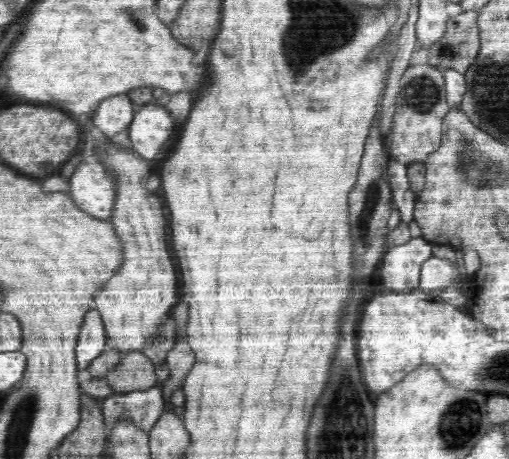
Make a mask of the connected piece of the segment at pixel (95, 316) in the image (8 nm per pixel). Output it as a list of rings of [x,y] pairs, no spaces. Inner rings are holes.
[[[89,310],[76,347],[79,370],[88,368],[92,361],[96,361],[107,349],[107,343],[106,329],[100,313],[97,310]]]

